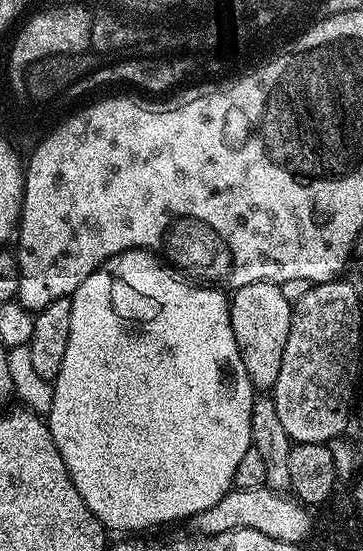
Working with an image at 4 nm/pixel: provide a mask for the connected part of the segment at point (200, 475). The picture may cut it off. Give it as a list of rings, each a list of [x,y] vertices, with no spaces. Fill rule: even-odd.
[[[130,248],[128,252],[122,252],[106,260],[101,267],[93,270],[93,274],[84,276],[81,286],[77,286],[77,290],[71,293],[73,318],[69,322],[69,346],[65,349],[65,362],[61,362],[61,370],[53,382],[53,406],[45,417],[47,428],[53,434],[53,442],[61,454],[61,462],[65,462],[65,470],[69,470],[69,478],[73,482],[73,486],[77,486],[77,494],[81,494],[85,506],[89,506],[91,513],[103,523],[104,528],[110,530],[112,533],[139,532],[142,528],[155,528],[158,524],[171,524],[174,520],[187,519],[188,521],[197,513],[209,510],[209,506],[217,506],[217,502],[221,502],[223,495],[232,491],[237,465],[241,463],[241,458],[245,458],[245,454],[251,448],[251,411],[253,410],[253,402],[255,401],[257,392],[256,389],[251,387],[251,379],[245,370],[245,362],[241,362],[241,354],[237,350],[237,338],[233,338],[231,305],[229,303],[228,293],[218,292],[218,287],[215,286],[200,286],[195,282],[188,283],[182,275],[176,274],[158,255],[156,255],[157,257],[155,255],[156,253],[151,250]]]

